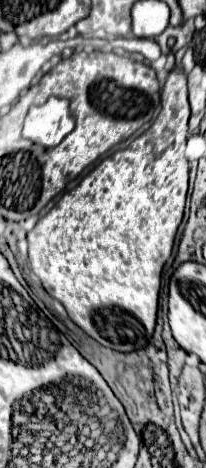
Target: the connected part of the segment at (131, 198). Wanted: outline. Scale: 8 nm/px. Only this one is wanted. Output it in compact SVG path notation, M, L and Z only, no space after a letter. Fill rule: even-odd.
M176 66L162 86L162 112L156 122L124 150L104 158L82 182L66 192L52 210L28 232L30 268L50 296L60 300L70 318L96 342L118 352L140 350L152 338L158 312L160 278L170 258L176 230L184 215L188 190L188 160L184 158L188 134L188 88L186 72Z

